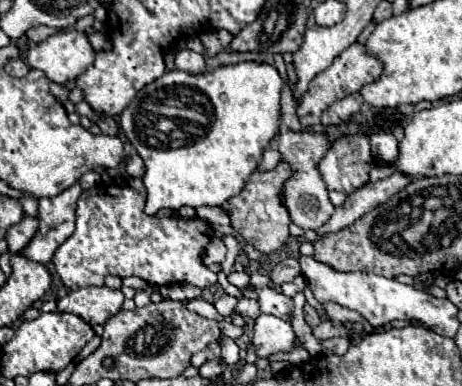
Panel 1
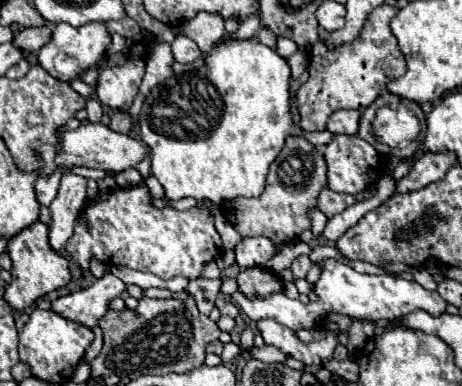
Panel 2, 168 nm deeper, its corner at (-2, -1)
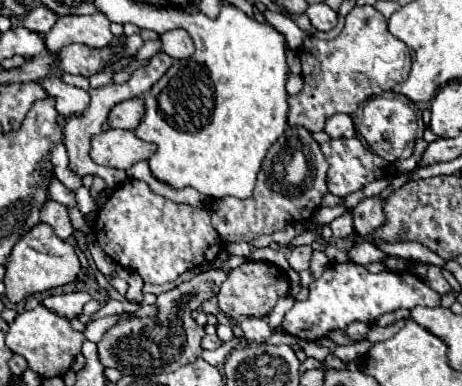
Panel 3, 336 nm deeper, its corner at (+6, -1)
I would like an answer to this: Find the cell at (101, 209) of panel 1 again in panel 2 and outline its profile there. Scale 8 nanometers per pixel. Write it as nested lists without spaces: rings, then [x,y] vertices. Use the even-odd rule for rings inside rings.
[[[140,184],[130,188],[118,188],[116,192],[110,192],[108,198],[104,200],[90,200],[88,206],[76,218],[76,228],[66,244],[66,252],[80,266],[84,274],[90,272],[90,260],[98,260],[108,266],[114,264],[114,266],[128,266],[132,270],[152,272],[164,280],[174,276],[184,276],[192,280],[192,278],[200,278],[204,266],[222,252],[222,240],[214,228],[214,216],[210,214],[210,210],[204,208],[190,208],[184,212],[174,208],[158,210],[150,202],[148,188]]]

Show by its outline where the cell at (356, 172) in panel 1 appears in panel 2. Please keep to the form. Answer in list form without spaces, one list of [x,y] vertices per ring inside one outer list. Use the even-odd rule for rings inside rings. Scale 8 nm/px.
[[[336,134],[324,150],[324,160],[328,164],[328,188],[334,192],[358,194],[370,186],[372,172],[376,172],[376,180],[380,178],[380,156],[376,148],[358,136]]]

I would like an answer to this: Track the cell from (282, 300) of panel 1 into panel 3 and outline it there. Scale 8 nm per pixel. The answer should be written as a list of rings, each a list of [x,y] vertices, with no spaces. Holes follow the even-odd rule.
[[[346,262],[346,264],[334,264],[332,268],[328,268],[324,272],[322,278],[318,278],[314,284],[310,284],[310,298],[306,301],[296,300],[294,302],[292,310],[284,316],[282,328],[284,328],[284,332],[288,332],[300,340],[314,342],[314,340],[328,336],[328,332],[332,332],[332,330],[344,330],[352,322],[374,324],[386,312],[394,312],[398,308],[416,308],[416,306],[440,306],[440,294],[434,292],[432,288],[428,288],[428,284],[422,278],[418,278],[416,274],[412,274],[412,272],[400,274],[400,272],[392,272],[392,270],[372,274],[360,264]]]

